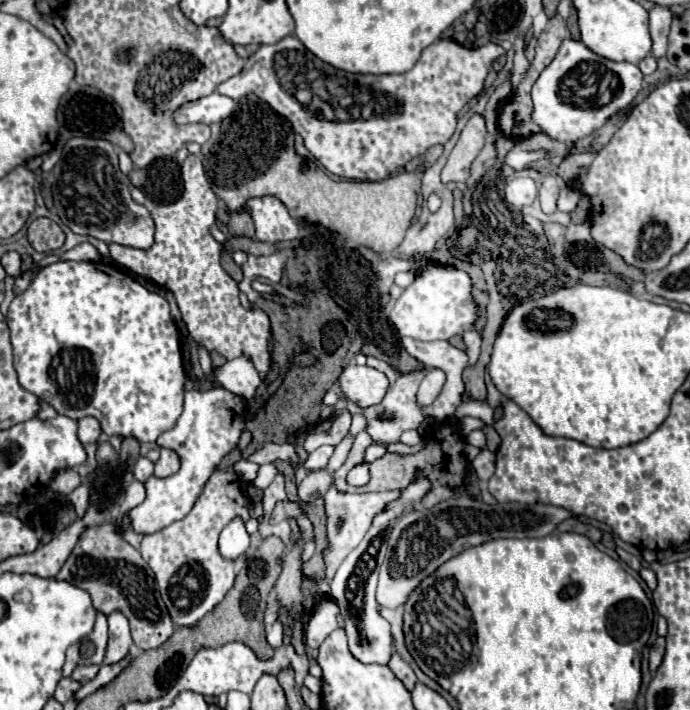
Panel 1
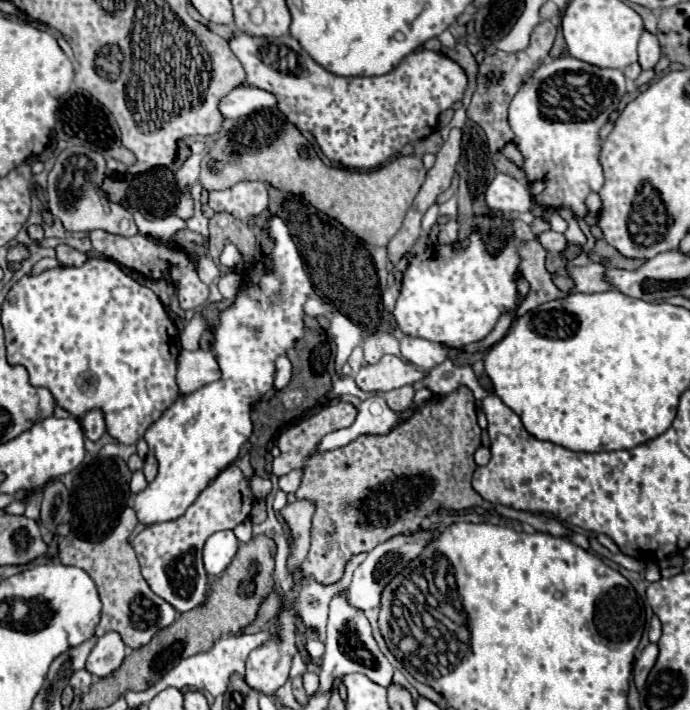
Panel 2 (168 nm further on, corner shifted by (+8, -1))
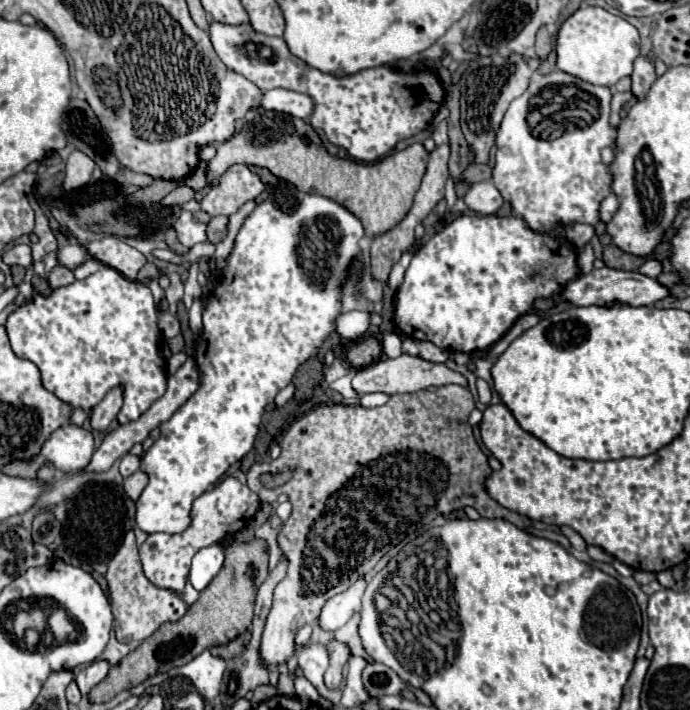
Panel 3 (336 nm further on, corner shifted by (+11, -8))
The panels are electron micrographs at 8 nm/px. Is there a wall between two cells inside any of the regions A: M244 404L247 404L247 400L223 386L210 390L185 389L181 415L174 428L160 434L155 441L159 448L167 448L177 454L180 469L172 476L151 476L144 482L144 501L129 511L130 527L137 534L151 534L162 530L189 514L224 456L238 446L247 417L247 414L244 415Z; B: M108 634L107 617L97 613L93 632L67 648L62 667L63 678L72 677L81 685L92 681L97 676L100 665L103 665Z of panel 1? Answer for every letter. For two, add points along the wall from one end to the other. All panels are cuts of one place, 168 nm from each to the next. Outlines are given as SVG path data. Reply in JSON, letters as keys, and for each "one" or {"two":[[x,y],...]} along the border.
{"A":"one","B":{"two":[[99,665],[78,665],[70,674],[71,676]]}}

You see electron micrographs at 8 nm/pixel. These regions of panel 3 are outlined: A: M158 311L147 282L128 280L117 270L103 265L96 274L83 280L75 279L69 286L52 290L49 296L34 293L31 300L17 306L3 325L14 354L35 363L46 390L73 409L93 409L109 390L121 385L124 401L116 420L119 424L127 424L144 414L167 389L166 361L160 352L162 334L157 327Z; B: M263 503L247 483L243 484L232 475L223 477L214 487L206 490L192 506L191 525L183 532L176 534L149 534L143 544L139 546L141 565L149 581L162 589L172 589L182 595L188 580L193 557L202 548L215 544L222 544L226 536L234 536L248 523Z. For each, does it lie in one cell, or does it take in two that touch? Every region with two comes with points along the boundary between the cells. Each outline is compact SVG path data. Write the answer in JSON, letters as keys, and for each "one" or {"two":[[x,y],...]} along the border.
{"A":"one","B":"one"}

